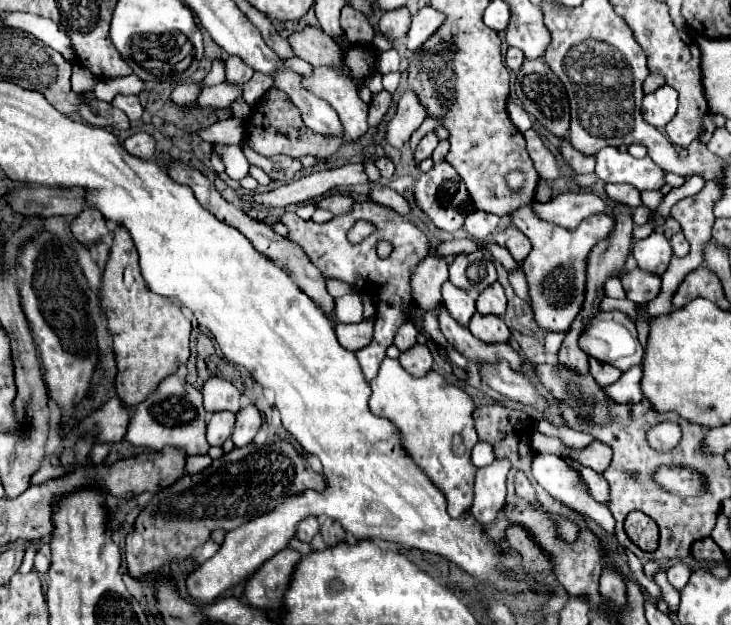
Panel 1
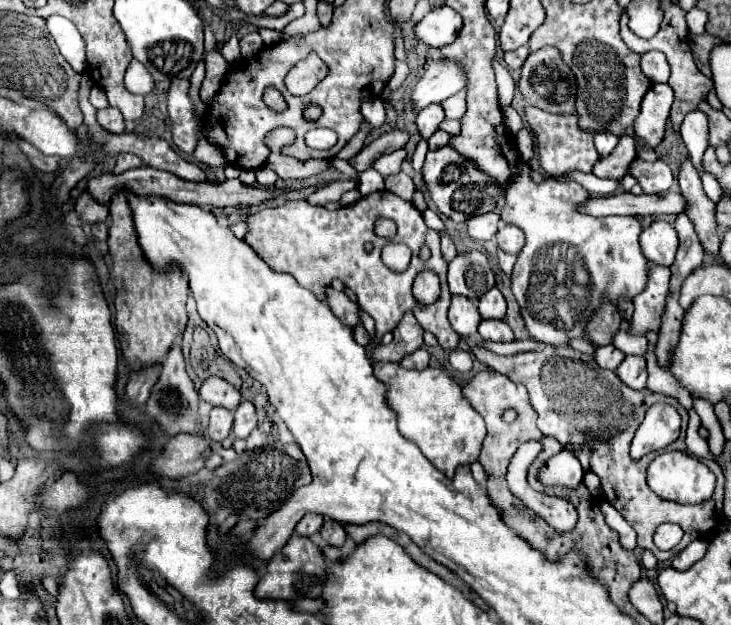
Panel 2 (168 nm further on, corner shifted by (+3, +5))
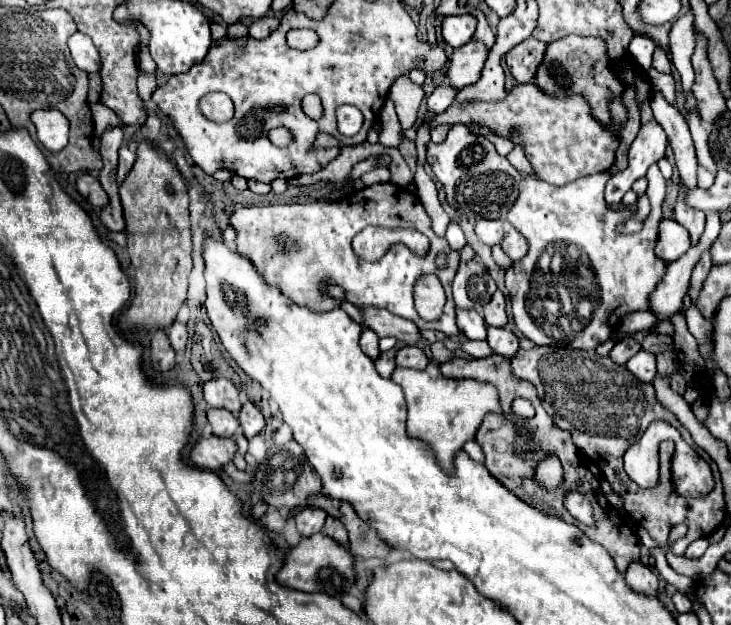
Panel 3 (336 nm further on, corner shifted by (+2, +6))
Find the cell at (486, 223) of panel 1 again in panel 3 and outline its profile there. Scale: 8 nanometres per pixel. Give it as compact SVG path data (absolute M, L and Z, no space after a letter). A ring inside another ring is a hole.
M480 219L476 223L476 235L478 239L488 245L494 247L504 239L504 229L502 229L502 221L488 221L488 219Z

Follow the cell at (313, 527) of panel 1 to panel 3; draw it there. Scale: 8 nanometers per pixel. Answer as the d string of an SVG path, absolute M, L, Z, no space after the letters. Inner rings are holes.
M304 507L294 515L296 529L302 533L302 537L310 537L324 527L326 517L326 511L320 507Z

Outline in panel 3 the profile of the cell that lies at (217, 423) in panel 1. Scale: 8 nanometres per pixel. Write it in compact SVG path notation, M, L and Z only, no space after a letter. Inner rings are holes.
M208 409L208 421L216 437L232 437L238 429L238 419L226 409Z

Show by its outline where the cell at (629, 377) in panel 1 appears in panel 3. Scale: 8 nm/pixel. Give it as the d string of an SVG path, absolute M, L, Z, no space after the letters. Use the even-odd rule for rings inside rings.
M638 351L628 363L626 363L628 371L632 371L640 381L648 383L656 377L656 355L648 353L648 351Z

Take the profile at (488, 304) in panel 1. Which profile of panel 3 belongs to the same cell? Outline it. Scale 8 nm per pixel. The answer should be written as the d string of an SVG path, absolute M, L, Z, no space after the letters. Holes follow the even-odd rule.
M496 291L492 295L492 303L488 303L484 307L484 317L486 317L486 323L490 327L504 327L508 323L508 317L506 317L506 311L504 311L504 295L502 291Z

